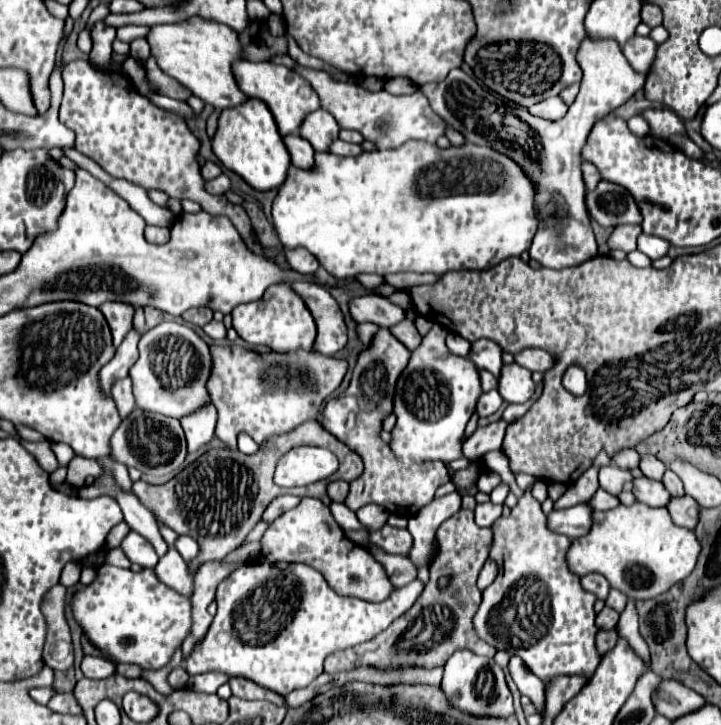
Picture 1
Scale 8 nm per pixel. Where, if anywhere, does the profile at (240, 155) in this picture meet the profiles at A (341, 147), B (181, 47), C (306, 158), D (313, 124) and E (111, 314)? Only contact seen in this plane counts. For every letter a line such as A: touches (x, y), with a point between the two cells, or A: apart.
A: apart
B: touches (234, 105)
C: touches (287, 150)
D: apart
E: apart

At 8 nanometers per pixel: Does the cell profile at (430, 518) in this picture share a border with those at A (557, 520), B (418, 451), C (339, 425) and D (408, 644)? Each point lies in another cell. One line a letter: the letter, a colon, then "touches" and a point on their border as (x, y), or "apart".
A: apart
B: apart
C: touches (421, 508)
D: touches (443, 521)

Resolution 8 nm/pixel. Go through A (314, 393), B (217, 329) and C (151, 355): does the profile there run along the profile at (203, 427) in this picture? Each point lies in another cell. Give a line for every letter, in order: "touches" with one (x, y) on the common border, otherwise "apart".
A: touches (216, 418)
B: apart
C: touches (195, 409)

